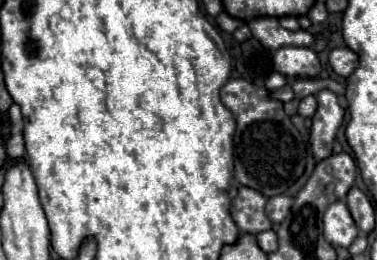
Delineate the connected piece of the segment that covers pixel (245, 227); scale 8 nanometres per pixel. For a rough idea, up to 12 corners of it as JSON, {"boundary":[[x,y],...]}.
{"boundary":[[256,189],[236,195],[232,219],[242,233],[272,227],[264,213],[266,197]]}

